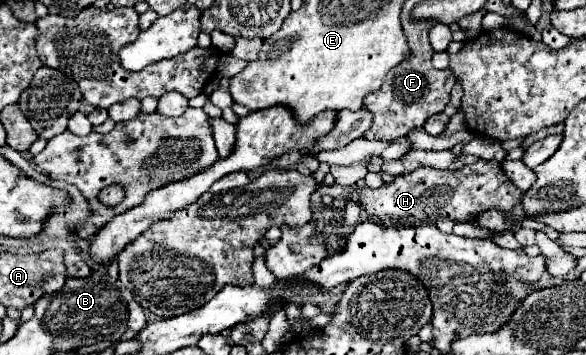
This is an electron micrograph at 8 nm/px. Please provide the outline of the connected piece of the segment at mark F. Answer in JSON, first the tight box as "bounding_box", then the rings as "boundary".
{"bounding_box":[363,20,457,142],"boundary":[[[401,20],[401,24],[409,44],[409,56],[399,66],[391,68],[391,72],[387,72],[379,90],[363,98],[363,108],[373,114],[373,124],[363,134],[363,138],[367,140],[391,142],[399,136],[407,136],[413,128],[421,128],[429,116],[443,112],[443,108],[449,104],[451,88],[457,82],[451,70],[435,70],[431,64],[433,56],[433,48],[429,44],[431,26],[421,22],[411,24],[411,20]]]}

